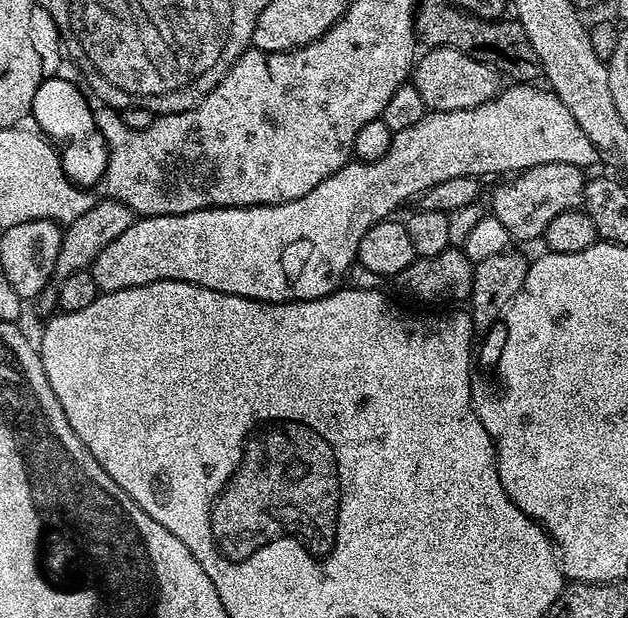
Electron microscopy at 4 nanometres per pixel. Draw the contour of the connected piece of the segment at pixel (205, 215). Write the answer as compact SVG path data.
M515 82L510 85L512 88L504 87L502 91L496 95L495 99L485 102L476 108L469 110L453 110L452 112L436 112L428 111L427 115L421 118L421 122L417 122L417 126L409 126L409 130L401 130L394 133L391 137L391 145L385 154L385 158L381 158L372 164L364 164L362 162L349 162L340 172L334 176L325 178L325 182L321 182L313 190L309 190L309 194L305 194L301 198L297 198L293 202L285 202L284 204L266 204L264 208L202 208L196 212L189 214L177 214L176 216L145 216L136 219L133 226L129 226L129 230L125 230L125 234L120 234L118 238L113 238L113 242L109 242L109 246L105 246L105 250L101 250L101 254L97 254L97 258L92 262L89 271L93 274L93 278L97 282L100 293L116 292L117 290L129 290L133 286L145 286L149 282L161 282L162 280L180 280L181 282L189 282L196 284L202 288L209 290L217 290L225 294L233 294L241 298L249 298L250 300L264 300L267 304L289 304L292 300L316 300L322 296L327 296L330 292L336 291L344 283L343 280L350 270L351 264L356 263L359 255L359 243L361 238L365 238L365 234L374 224L380 220L388 219L395 211L402 206L406 200L414 201L430 187L437 186L438 183L445 182L449 178L457 178L458 176L473 176L483 178L486 172L511 172L510 174L518 174L524 168L532 168L538 164L572 164L584 170L590 169L589 166L595 159L601 156L598 148L595 147L593 141L587 136L585 130L581 128L578 122L573 118L573 114L569 114L569 110L559 99L556 98L554 92L546 87L535 88L531 82Z

